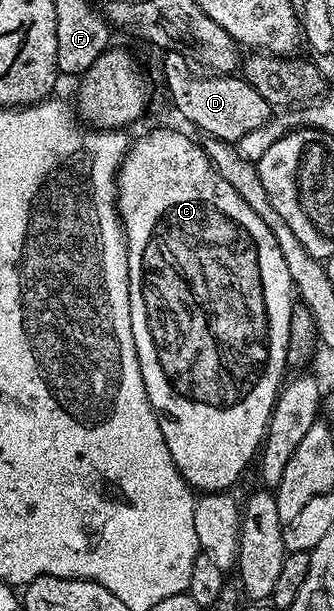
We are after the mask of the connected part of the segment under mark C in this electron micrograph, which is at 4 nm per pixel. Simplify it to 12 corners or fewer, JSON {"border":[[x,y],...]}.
{"border":[[198,142],[117,176],[179,475],[227,491],[288,370],[277,237]]}

